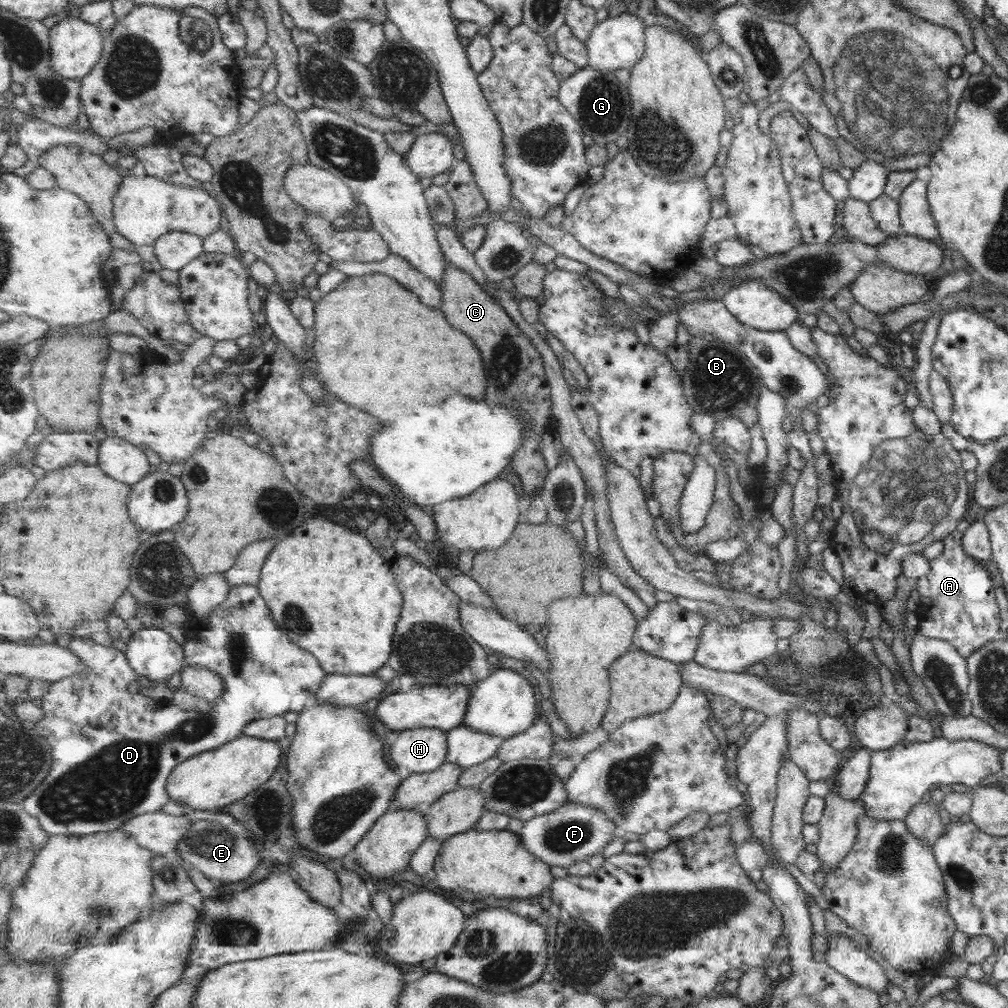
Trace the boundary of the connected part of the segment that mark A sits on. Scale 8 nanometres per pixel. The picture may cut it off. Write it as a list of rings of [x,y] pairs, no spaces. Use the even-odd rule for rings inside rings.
[[[955,529],[944,536],[939,556],[929,560],[928,572],[915,580],[920,600],[915,611],[918,625],[914,635],[945,640],[966,660],[983,644],[999,638],[1000,620],[991,579],[979,561],[965,554],[961,548],[961,535]]]

